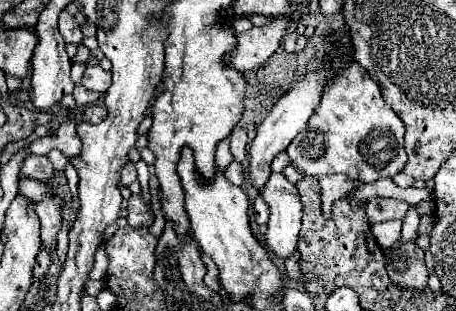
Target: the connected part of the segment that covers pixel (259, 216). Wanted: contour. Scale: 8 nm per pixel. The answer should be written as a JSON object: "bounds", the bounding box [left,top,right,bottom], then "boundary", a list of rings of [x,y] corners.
{"bounds":[254,197,268,225],"boundary":[[[256,197],[256,201],[254,201],[254,219],[258,225],[268,221],[268,205],[262,197]]]}

